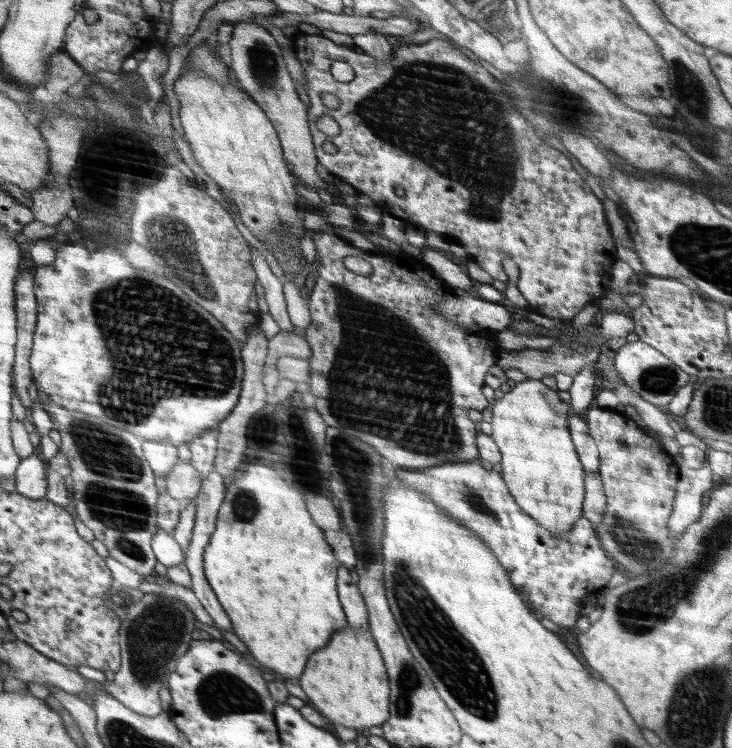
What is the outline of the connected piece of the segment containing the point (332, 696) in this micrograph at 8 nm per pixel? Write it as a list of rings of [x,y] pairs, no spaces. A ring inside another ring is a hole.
[[[347,625],[342,631],[334,633],[332,644],[324,648],[324,652],[316,652],[312,656],[312,664],[308,664],[308,672],[300,678],[300,686],[306,692],[308,700],[318,712],[324,712],[324,716],[334,724],[334,726],[346,726],[357,732],[362,732],[365,728],[372,726],[382,726],[389,717],[389,682],[386,674],[386,667],[383,655],[376,648],[375,638],[370,630],[354,631]]]

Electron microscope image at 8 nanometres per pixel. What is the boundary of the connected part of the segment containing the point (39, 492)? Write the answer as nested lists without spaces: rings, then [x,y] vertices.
[[[42,455],[23,460],[17,472],[17,491],[33,499],[44,499],[49,493],[47,461]]]

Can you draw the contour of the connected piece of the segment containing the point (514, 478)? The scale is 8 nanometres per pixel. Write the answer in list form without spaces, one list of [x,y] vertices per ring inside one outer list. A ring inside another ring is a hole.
[[[527,378],[507,387],[505,395],[494,400],[491,411],[490,436],[502,452],[500,466],[516,504],[550,532],[570,532],[582,516],[585,470],[571,439],[566,403],[540,380]]]

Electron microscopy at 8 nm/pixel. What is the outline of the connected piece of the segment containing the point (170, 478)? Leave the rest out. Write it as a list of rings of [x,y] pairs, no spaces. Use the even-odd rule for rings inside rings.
[[[179,460],[164,479],[167,493],[179,501],[192,500],[199,493],[202,484],[202,478],[190,460],[189,462]]]

